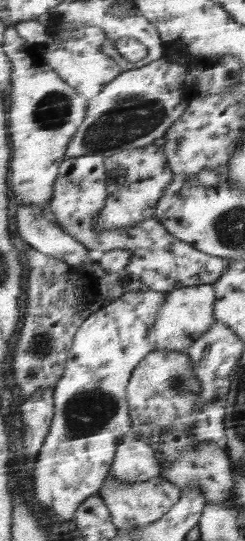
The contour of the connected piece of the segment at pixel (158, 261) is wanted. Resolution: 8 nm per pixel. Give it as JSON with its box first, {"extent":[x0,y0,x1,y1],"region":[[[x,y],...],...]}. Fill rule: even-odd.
{"extent":[51,153,229,293],"region":[[[100,153],[82,155],[67,159],[61,165],[60,175],[55,185],[54,197],[51,203],[51,211],[55,213],[57,221],[61,223],[64,230],[72,234],[84,245],[87,245],[97,255],[104,255],[104,253],[115,249],[129,249],[132,251],[132,254],[134,254],[132,263],[123,272],[123,286],[124,289],[128,289],[126,293],[144,289],[169,293],[185,287],[198,287],[199,285],[218,283],[223,278],[229,263],[228,259],[210,255],[200,248],[194,247],[194,244],[178,239],[177,235],[172,235],[171,231],[168,231],[168,228],[158,218],[141,221],[129,228],[114,228],[111,230],[97,228],[95,219],[100,217],[102,210],[106,207],[107,199],[108,169],[106,169],[106,156]]]}

